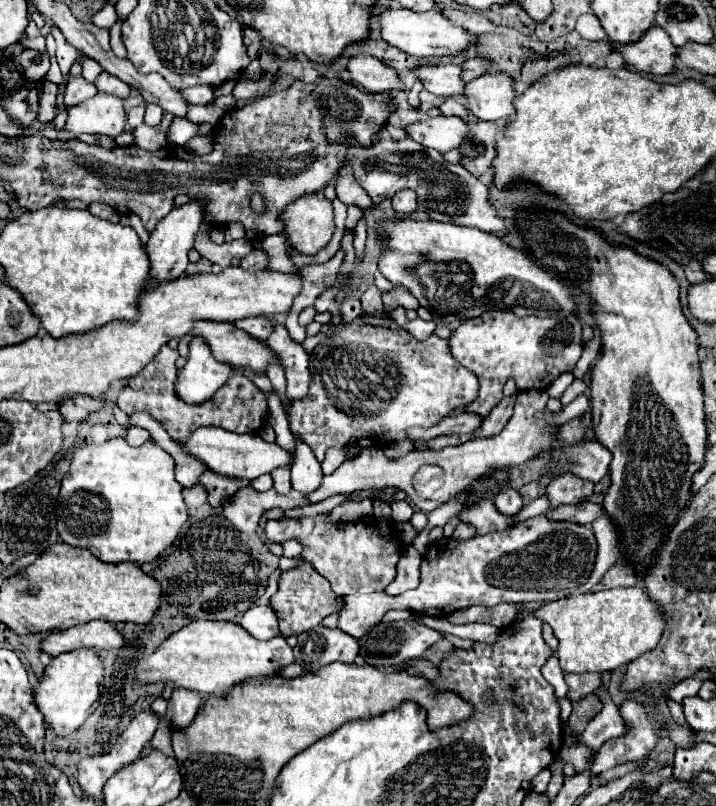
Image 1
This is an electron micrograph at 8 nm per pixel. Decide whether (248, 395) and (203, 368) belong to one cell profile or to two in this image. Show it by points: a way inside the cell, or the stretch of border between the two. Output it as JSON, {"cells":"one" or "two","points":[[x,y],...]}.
{"cells":"two","points":[[206,402],[211,400],[211,397],[216,392],[219,392],[220,388],[227,384],[231,375],[235,373]]}

